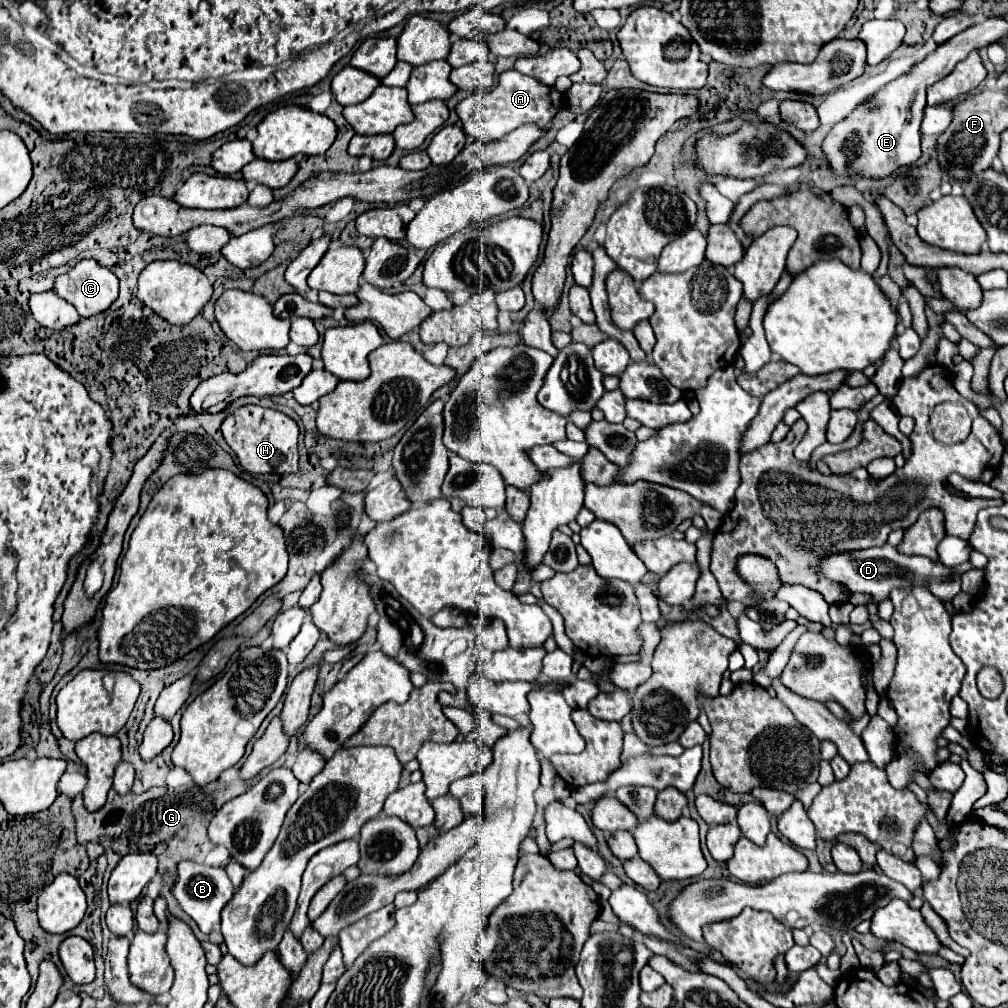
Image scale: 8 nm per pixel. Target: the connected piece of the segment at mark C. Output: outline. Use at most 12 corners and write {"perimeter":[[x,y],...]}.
{"perimeter":[[95,260],[55,280],[83,318],[119,296],[119,280]]}

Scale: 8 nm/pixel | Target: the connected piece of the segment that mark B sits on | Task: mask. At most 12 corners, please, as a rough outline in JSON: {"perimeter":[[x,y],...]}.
{"perimeter":[[183,860],[171,886],[209,934],[233,898],[225,868]]}

